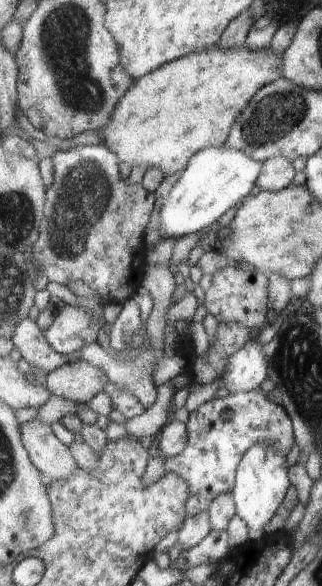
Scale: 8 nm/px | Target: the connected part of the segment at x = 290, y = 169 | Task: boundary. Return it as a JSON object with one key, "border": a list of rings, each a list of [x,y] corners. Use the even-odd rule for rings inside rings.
{"border":[[[275,156],[265,161],[266,171],[259,179],[258,185],[263,191],[279,192],[291,186],[297,176],[293,160],[285,156]]]}

